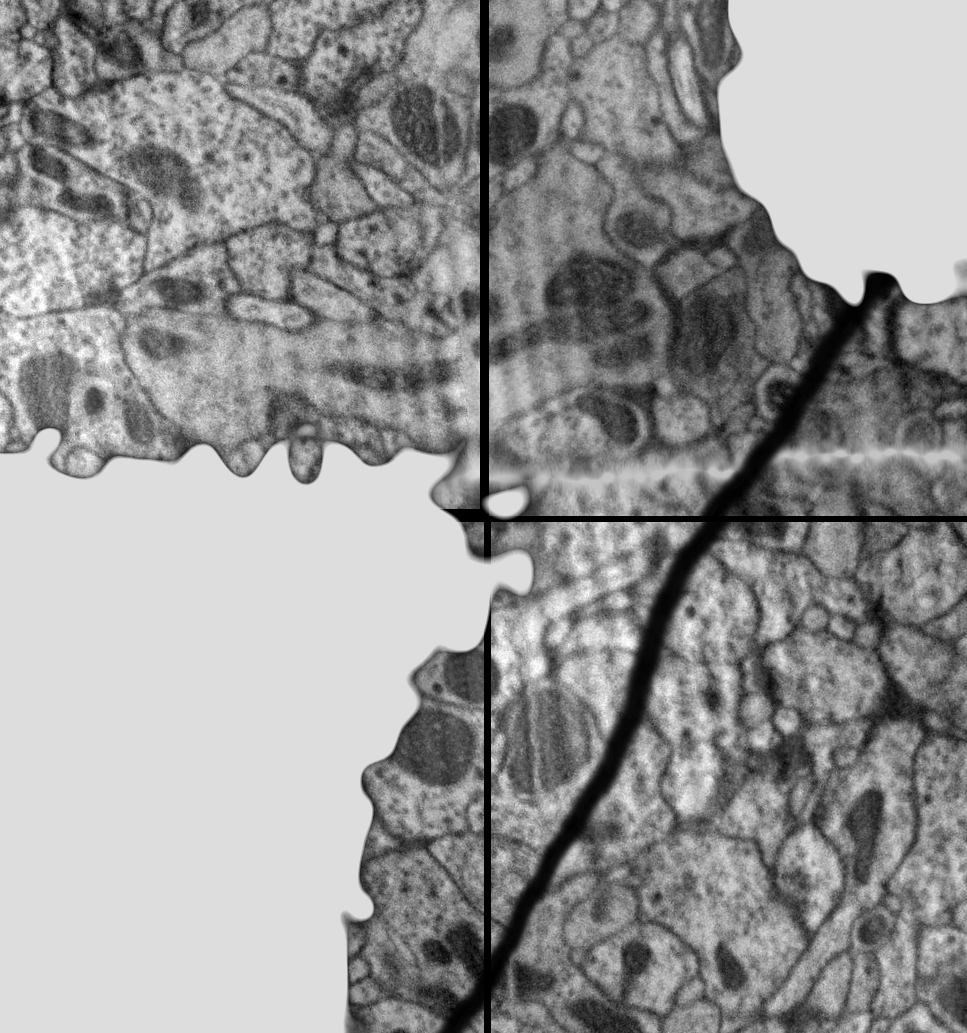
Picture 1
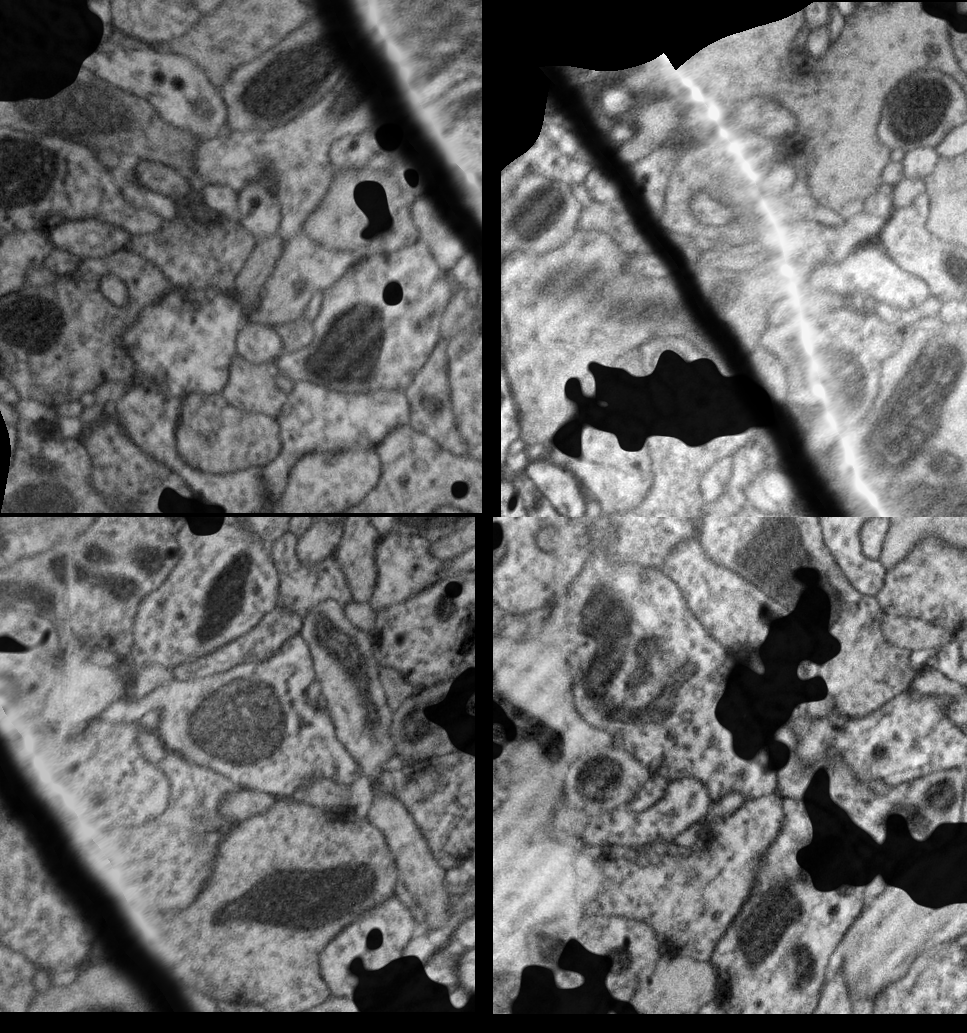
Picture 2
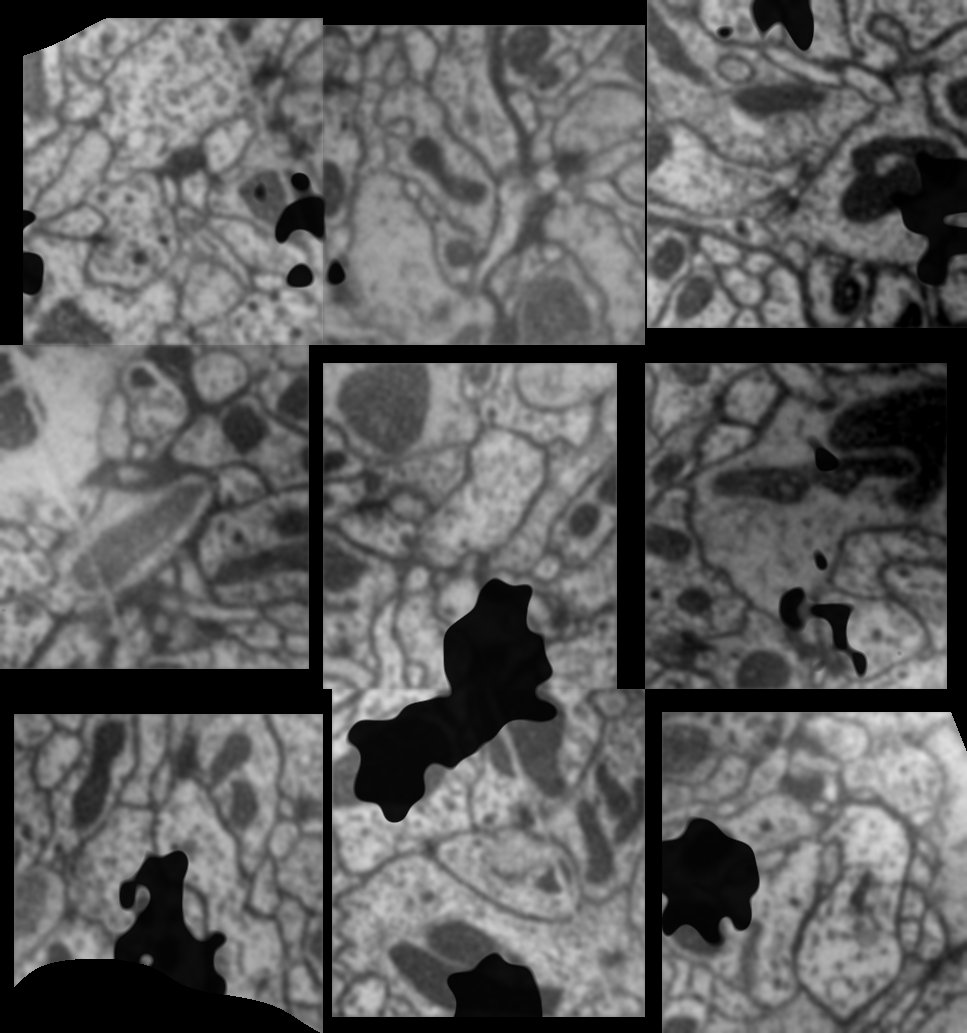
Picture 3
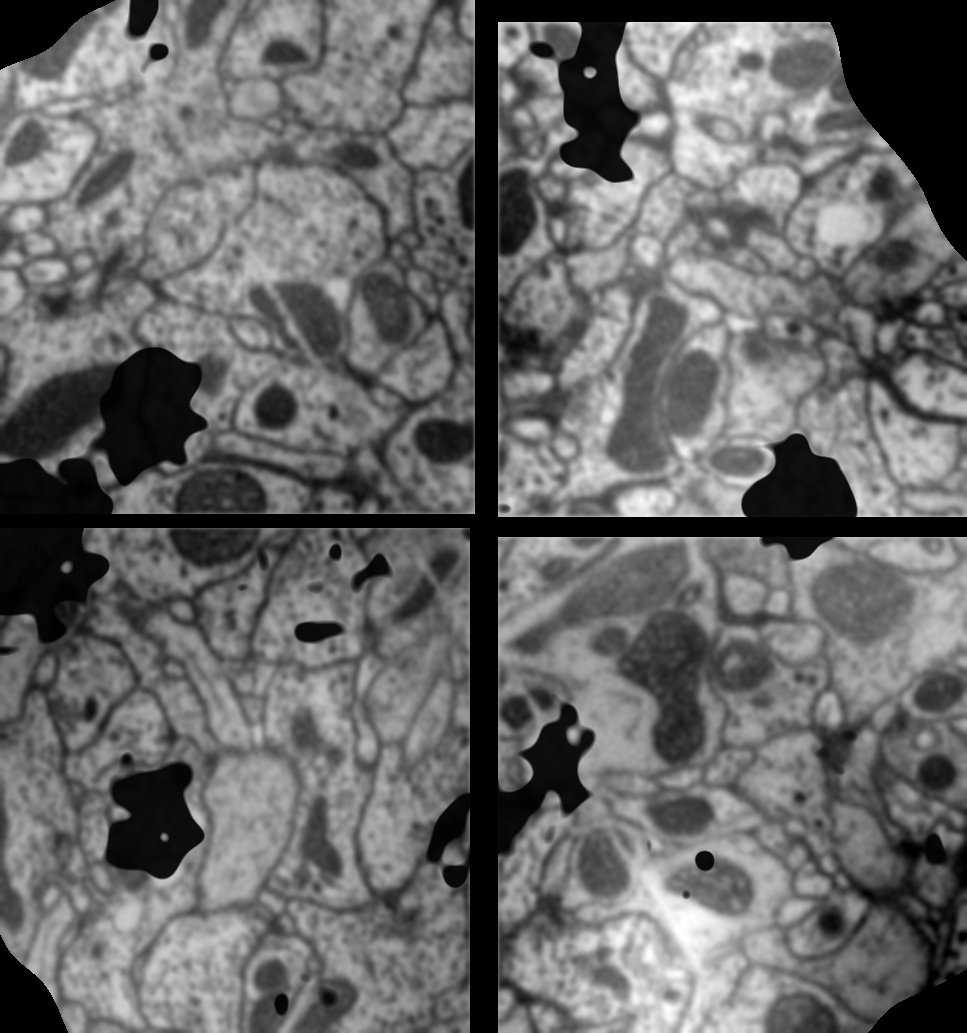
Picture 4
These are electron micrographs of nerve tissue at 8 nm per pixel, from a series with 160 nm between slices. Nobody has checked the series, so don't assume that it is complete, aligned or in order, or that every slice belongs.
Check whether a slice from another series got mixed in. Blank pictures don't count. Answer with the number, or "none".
none

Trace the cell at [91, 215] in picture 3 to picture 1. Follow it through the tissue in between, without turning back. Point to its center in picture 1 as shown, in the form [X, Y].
[295, 111]

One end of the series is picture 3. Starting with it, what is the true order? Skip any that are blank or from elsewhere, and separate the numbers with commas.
3, 1, 4, 2

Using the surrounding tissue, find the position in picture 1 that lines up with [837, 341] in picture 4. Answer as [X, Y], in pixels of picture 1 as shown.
[891, 411]

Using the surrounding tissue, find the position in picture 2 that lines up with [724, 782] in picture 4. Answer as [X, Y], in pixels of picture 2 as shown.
[933, 291]

